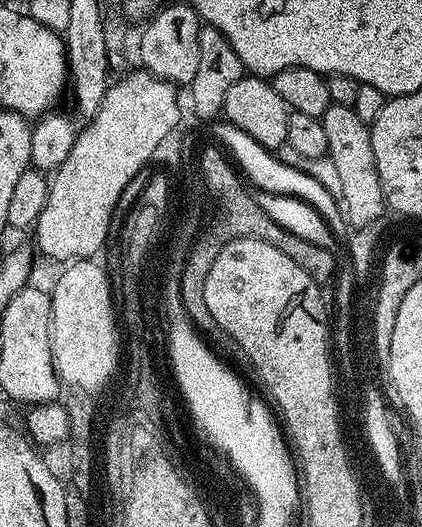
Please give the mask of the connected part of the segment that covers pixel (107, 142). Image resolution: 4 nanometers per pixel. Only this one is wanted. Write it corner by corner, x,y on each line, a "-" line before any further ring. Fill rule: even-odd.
136,68
124,73
120,82
112,81
101,100
101,108
86,123
87,126
78,131
73,144
73,152
65,156
65,164
50,175
47,187
45,208
41,208
41,216
35,221
33,235
34,245
39,245
38,253
52,258
55,262
70,264
76,260
87,260
107,242
107,233
111,230
111,217
115,214
115,205
123,194
123,189
139,174
143,165
150,163
153,150
161,144
161,140
169,131
180,125
179,94
172,83
148,70

